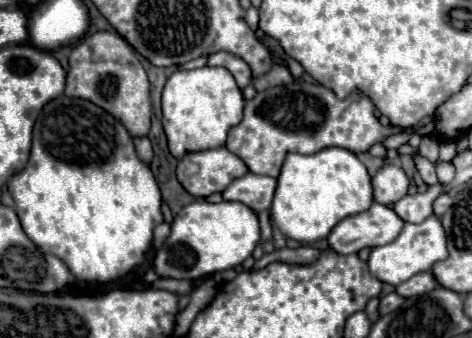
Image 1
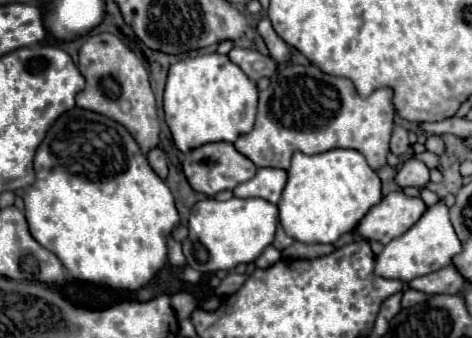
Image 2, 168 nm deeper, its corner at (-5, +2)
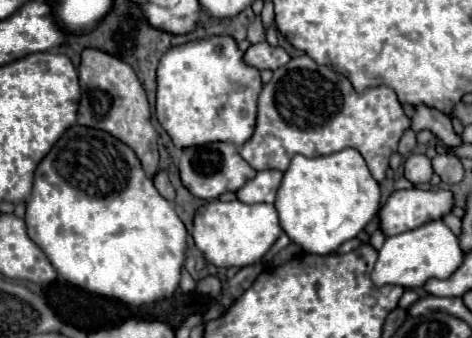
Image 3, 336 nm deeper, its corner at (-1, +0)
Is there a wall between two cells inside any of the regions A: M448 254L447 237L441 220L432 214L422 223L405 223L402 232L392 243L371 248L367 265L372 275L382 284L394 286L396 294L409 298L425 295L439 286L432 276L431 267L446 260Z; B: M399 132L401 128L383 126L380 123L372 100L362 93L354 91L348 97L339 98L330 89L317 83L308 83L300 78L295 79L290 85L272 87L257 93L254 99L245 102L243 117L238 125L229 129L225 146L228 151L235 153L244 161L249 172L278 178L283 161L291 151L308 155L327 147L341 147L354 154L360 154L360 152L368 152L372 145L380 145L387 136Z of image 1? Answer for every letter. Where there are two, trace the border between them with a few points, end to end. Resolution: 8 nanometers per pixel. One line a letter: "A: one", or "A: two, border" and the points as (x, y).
A: two, border (430, 270), (417, 272), (395, 287)
B: one

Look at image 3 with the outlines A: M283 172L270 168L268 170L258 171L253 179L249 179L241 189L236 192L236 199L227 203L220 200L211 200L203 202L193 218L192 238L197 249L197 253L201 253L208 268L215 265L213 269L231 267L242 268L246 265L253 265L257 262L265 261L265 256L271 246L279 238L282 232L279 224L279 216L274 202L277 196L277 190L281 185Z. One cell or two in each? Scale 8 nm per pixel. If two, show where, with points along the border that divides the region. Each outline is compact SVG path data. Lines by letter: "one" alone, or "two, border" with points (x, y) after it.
A: two, border (236, 199), (247, 203), (269, 202), (273, 204)

